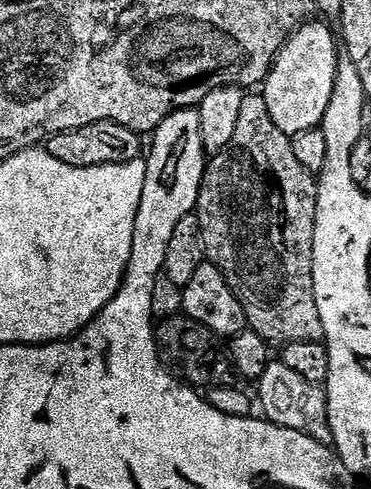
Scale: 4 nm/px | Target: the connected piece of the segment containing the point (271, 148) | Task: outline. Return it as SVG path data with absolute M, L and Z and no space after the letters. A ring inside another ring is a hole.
M249 93L239 112L235 134L219 154L208 160L199 189L197 210L205 257L223 273L227 285L239 297L248 330L259 333L271 345L295 341L320 343L325 338L319 305L315 305L313 242L317 212L317 179L295 157L293 140L271 121L264 94Z

